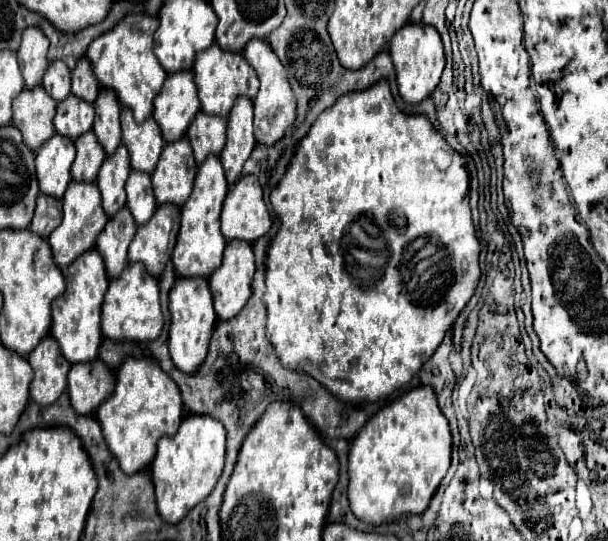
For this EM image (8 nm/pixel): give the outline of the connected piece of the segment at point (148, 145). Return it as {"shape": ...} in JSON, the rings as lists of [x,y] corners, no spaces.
{"shape":[[[123,108],[121,132],[123,132],[121,142],[127,146],[131,156],[131,168],[151,174],[165,146],[165,140],[161,138],[161,130],[157,128],[157,122],[149,116],[145,122],[137,124],[133,120],[133,112],[129,112],[129,108]]]}

